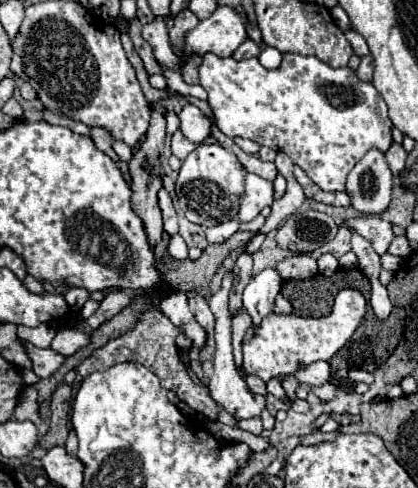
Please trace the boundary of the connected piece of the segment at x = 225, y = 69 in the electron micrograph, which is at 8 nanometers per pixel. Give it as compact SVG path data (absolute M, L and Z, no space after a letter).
M205 53L199 65L199 81L209 93L209 105L219 119L219 129L227 137L251 139L259 145L283 151L299 165L323 191L345 191L345 179L353 165L363 159L369 149L387 151L393 143L391 119L387 117L387 105L379 91L371 83L359 81L353 69L333 69L317 57L305 57L297 53L283 53L277 69L265 69L257 57L237 61L233 57L215 57Z

